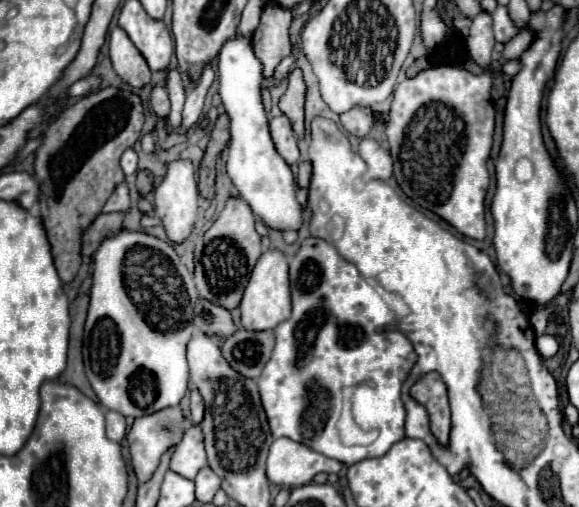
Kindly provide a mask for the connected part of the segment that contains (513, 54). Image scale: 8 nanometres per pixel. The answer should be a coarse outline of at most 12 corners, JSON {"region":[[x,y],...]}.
{"region":[[520,32],[504,46],[505,60],[518,59],[530,46],[532,32]]}

